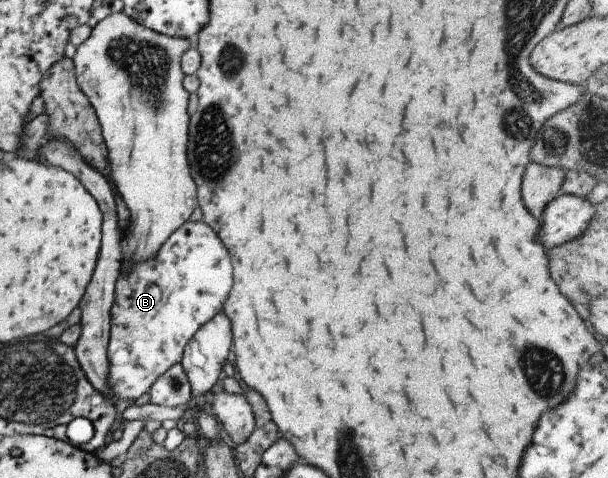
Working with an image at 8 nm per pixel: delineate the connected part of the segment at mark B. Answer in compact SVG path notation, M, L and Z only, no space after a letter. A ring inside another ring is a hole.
M187 220L167 238L153 257L136 263L120 274L113 307L110 309L112 318L108 341L108 390L112 399L135 401L141 395L149 393L150 387L162 373L180 363L184 349L195 332L224 309L231 285L233 265L229 251L225 249L217 233L202 220Z

